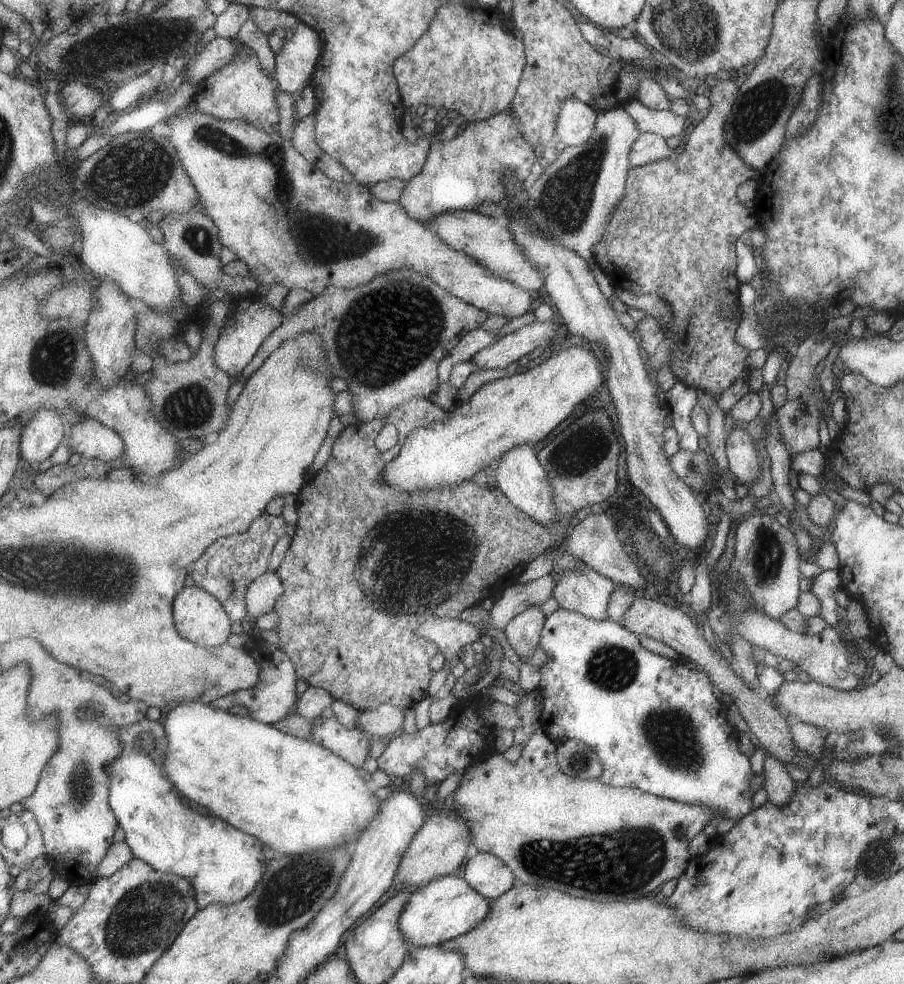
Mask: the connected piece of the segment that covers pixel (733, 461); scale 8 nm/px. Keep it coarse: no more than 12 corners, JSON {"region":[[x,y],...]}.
{"region":[[727,436],[725,452],[737,484],[753,484],[761,472],[751,438]]}

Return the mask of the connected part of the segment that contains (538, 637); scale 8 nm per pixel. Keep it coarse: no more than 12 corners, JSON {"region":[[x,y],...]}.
{"region":[[531,606],[505,628],[519,658],[541,646],[547,614]]}

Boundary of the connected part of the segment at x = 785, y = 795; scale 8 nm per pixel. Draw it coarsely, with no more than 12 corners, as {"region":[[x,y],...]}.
{"region":[[765,752],[763,776],[767,802],[789,804],[797,782],[777,758]]}

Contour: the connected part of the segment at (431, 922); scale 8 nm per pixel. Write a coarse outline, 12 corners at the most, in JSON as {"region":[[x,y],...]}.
{"region":[[467,878],[417,888],[401,916],[409,954],[443,946],[491,918]]}

